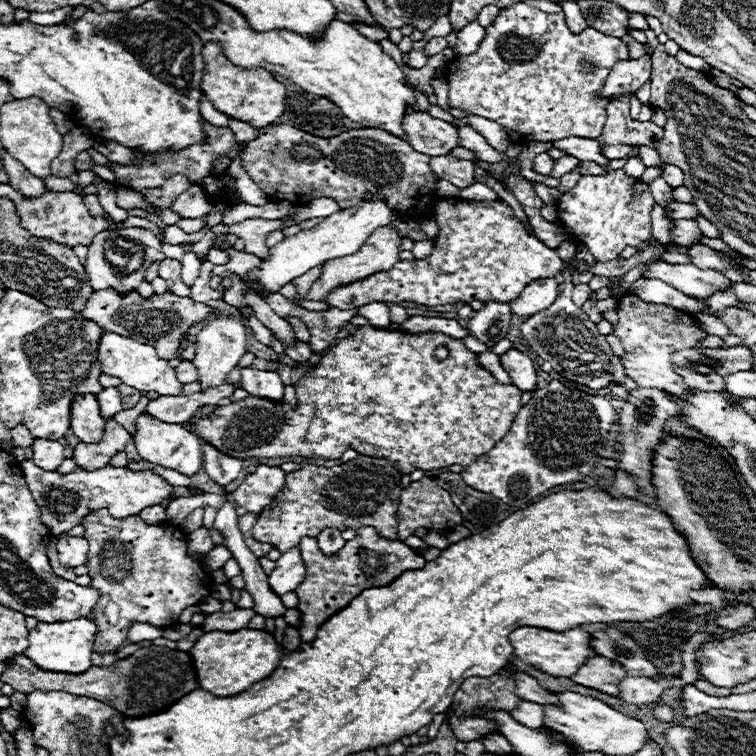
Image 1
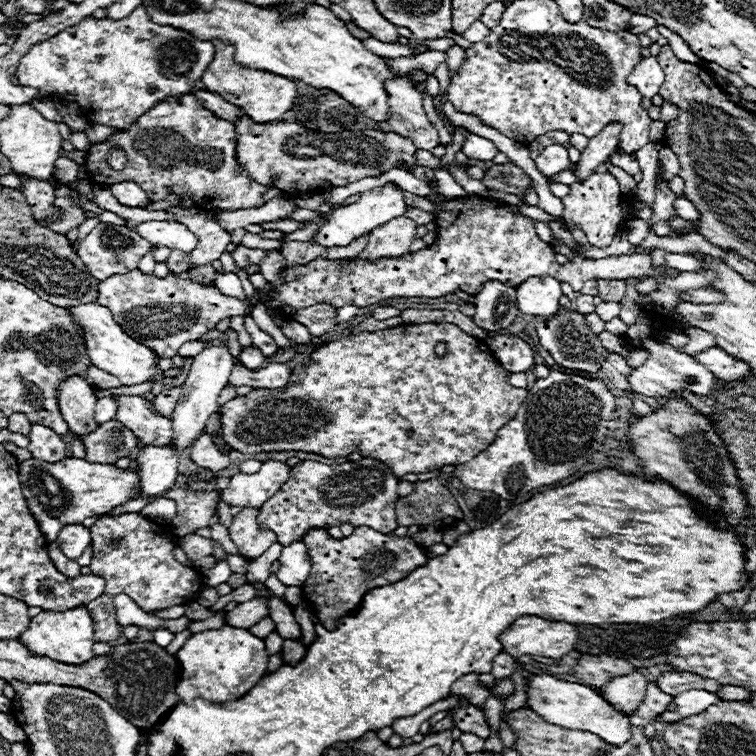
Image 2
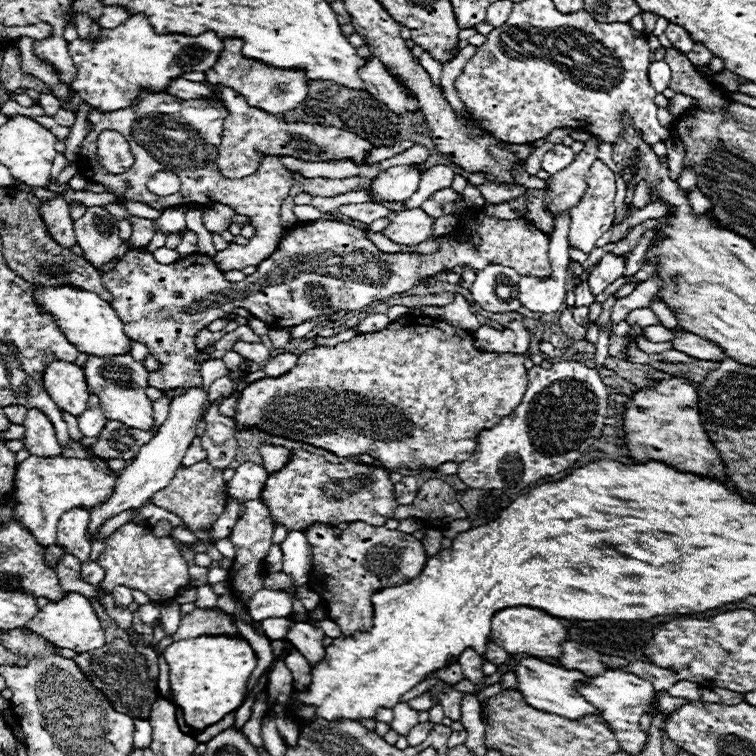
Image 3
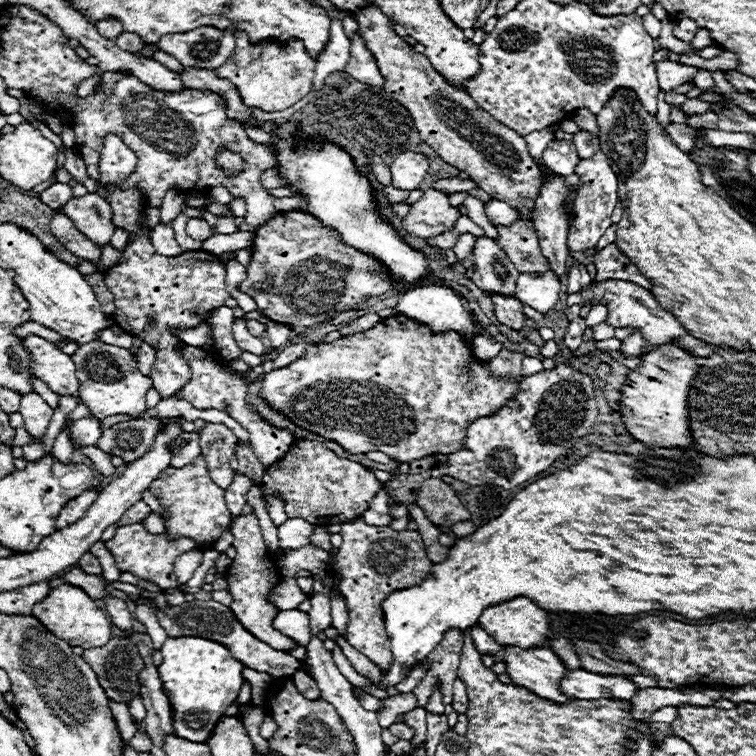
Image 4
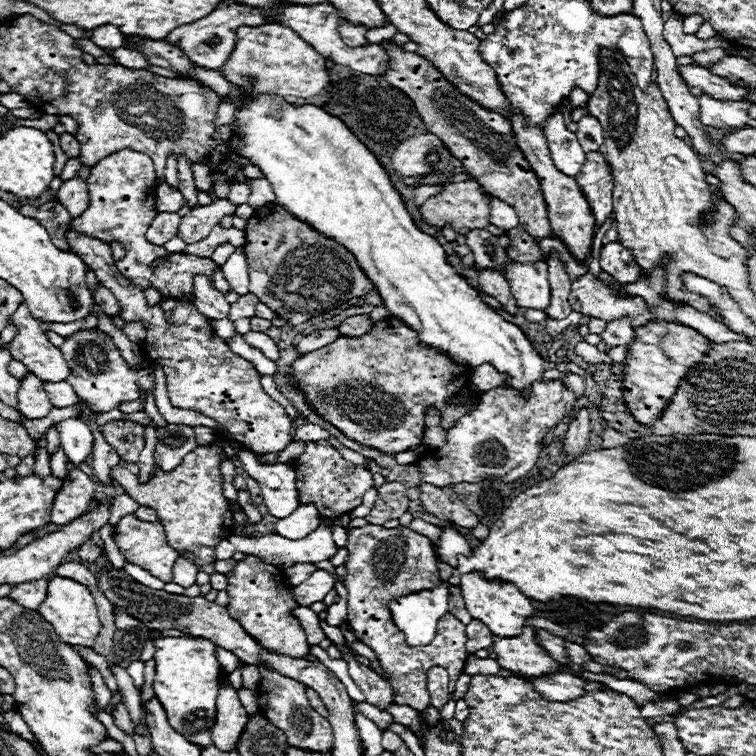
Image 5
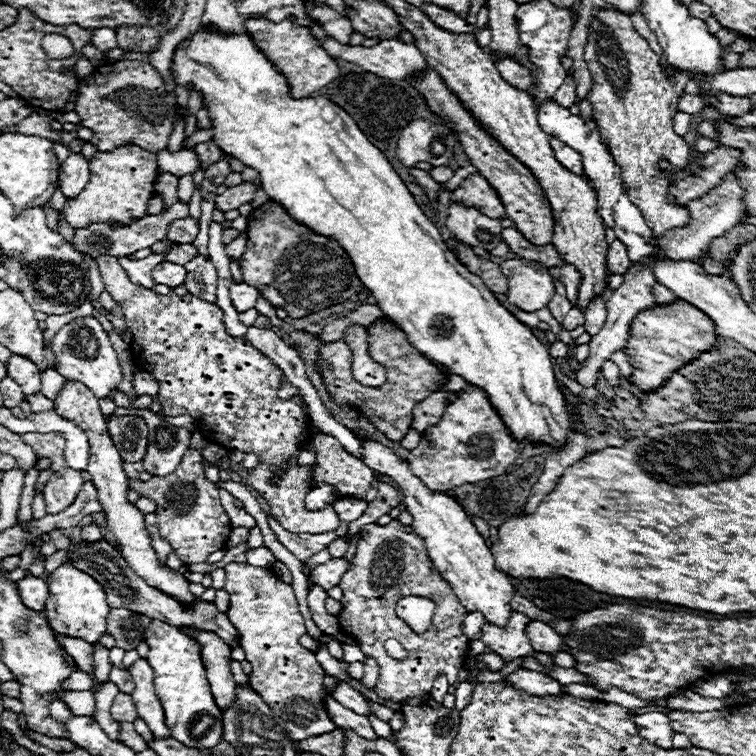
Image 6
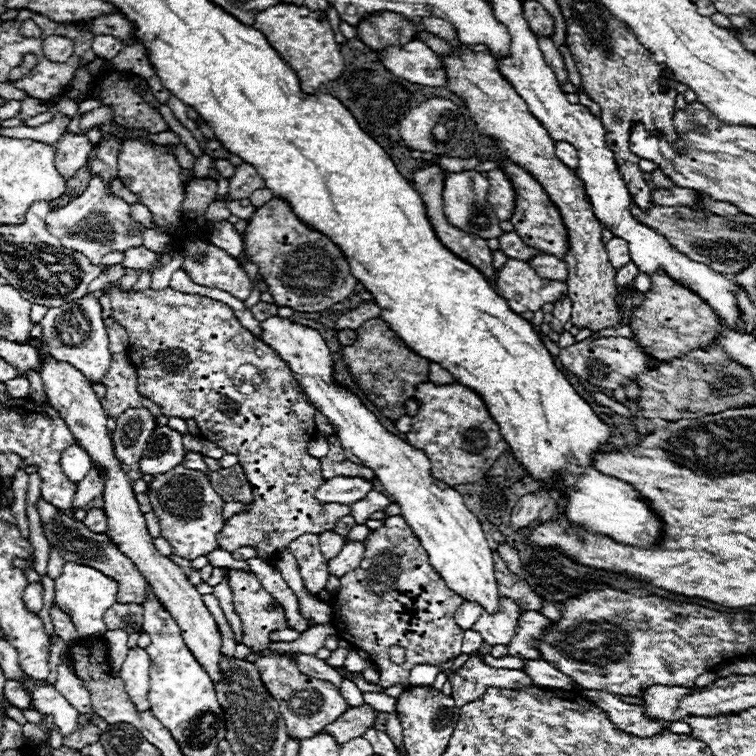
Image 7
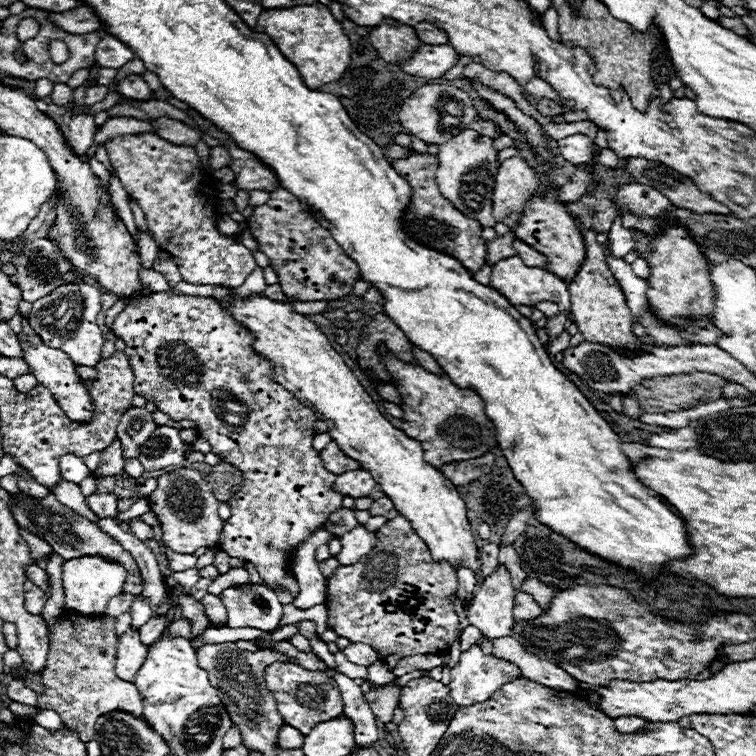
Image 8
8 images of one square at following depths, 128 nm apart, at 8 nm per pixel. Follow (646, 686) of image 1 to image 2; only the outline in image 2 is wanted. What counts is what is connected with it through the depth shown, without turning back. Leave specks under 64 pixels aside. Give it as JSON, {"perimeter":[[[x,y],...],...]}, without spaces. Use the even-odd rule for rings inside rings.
{"perimeter":[[[632,672],[626,676],[614,676],[606,686],[600,688],[602,698],[624,716],[632,716],[646,696],[646,676]]]}

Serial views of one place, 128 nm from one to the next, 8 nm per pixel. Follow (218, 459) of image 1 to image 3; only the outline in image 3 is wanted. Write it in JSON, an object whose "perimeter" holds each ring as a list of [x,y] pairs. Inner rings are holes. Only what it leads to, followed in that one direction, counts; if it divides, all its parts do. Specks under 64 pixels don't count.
{"perimeter":[[[196,436],[196,438],[192,440],[192,444],[190,444],[190,448],[186,450],[186,456],[184,456],[184,460],[182,460],[182,466],[192,466],[192,464],[196,464],[196,462],[200,462],[200,460],[206,460],[206,452],[202,450],[200,438]]]}

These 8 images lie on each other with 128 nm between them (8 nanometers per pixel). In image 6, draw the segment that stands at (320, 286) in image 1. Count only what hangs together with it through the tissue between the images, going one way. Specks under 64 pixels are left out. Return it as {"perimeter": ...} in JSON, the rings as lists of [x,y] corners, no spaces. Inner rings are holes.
{"perimeter":[[[472,174],[468,176],[454,192],[452,192],[452,200],[460,200],[460,202],[468,202],[468,206],[476,206],[478,210],[484,210],[484,214],[488,214],[490,218],[506,218],[506,208],[500,202],[498,192],[486,182],[484,176],[480,174]]]}

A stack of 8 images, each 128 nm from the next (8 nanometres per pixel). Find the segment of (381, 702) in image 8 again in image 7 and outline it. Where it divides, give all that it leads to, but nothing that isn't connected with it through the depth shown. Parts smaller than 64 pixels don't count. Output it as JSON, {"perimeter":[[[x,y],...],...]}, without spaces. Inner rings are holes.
{"perimeter":[[[362,704],[362,706],[350,706],[336,722],[328,724],[324,730],[328,730],[328,734],[332,734],[336,738],[336,742],[344,744],[352,738],[364,736],[364,732],[368,728],[376,726],[376,710],[370,704]]]}

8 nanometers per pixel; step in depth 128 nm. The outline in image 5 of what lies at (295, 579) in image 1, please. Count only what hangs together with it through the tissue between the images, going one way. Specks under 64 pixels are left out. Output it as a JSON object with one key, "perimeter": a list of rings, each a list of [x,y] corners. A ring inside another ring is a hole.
{"perimeter":[[[300,504],[290,516],[276,522],[276,534],[292,540],[308,536],[318,526],[318,508],[314,504]]]}

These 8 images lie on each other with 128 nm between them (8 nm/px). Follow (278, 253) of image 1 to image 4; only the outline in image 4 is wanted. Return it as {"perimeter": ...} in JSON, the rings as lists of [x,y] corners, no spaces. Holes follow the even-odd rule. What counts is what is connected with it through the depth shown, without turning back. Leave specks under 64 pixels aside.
{"perimeter":[[[402,152],[394,158],[390,172],[392,172],[392,186],[400,190],[416,190],[424,176],[428,174],[430,160],[426,154],[420,152]]]}

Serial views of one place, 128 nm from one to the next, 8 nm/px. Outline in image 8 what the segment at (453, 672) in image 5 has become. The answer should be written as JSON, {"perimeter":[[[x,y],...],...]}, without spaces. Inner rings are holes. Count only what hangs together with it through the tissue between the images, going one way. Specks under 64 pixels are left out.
{"perimeter":[[[404,516],[392,518],[380,530],[380,542],[370,550],[360,562],[352,566],[338,566],[332,578],[326,578],[326,610],[328,626],[342,638],[350,642],[362,642],[372,646],[378,652],[378,658],[384,660],[388,668],[394,668],[400,658],[414,654],[440,654],[448,652],[450,644],[460,632],[458,614],[454,612],[448,596],[458,588],[458,578],[454,568],[440,560],[436,562],[426,546],[426,542],[412,530],[410,522]]]}

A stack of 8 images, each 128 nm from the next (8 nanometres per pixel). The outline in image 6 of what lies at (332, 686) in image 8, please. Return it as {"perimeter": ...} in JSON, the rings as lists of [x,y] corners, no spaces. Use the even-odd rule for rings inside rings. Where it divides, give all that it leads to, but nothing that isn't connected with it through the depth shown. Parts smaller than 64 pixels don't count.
{"perimeter":[[[226,564],[224,570],[226,570],[226,588],[224,590],[230,594],[228,618],[240,632],[240,646],[246,652],[246,660],[252,664],[252,674],[250,674],[252,688],[256,692],[260,692],[264,702],[268,702],[272,706],[272,710],[276,710],[276,714],[286,722],[290,740],[300,742],[310,736],[334,730],[336,724],[330,720],[330,716],[326,712],[326,704],[324,704],[324,698],[328,696],[328,692],[322,688],[324,670],[316,662],[316,654],[298,644],[298,636],[306,634],[306,626],[304,626],[304,618],[298,610],[298,602],[296,602],[292,586],[280,582],[272,574],[270,568],[256,568],[250,564]]]}

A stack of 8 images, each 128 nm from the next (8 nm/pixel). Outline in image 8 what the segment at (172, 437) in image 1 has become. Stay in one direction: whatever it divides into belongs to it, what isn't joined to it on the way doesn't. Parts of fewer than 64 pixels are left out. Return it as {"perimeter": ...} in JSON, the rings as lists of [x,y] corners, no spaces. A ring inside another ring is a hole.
{"perimeter":[[[66,284],[52,290],[48,296],[32,302],[30,326],[44,340],[46,346],[64,350],[74,364],[96,366],[102,358],[102,332],[96,326],[96,314],[100,312],[100,290],[90,284]]]}

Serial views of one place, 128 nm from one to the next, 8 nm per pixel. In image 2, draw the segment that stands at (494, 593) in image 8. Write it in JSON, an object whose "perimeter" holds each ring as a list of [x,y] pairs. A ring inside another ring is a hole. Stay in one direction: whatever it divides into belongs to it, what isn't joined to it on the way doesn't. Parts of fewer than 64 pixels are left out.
{"perimeter":[[[540,672],[530,674],[526,678],[526,692],[528,692],[528,708],[552,724],[574,730],[590,730],[592,734],[604,738],[612,746],[622,746],[624,742],[630,740],[630,720],[620,712],[614,712],[608,706],[608,702],[604,702],[604,698],[596,694],[590,686],[566,682],[548,672]]]}

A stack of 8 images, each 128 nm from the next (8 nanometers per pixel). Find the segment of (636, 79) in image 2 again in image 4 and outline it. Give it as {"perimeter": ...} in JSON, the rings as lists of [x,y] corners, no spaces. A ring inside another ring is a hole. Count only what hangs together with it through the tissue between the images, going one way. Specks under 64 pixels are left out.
{"perimeter":[[[658,62],[658,84],[662,90],[672,90],[680,84],[686,84],[686,82],[692,82],[694,76],[698,74],[698,68],[696,66],[686,66],[686,64],[680,64],[680,62]]]}

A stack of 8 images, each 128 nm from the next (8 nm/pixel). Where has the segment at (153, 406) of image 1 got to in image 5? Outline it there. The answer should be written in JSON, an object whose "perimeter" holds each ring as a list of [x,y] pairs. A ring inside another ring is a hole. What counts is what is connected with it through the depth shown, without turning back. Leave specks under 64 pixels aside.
{"perimeter":[[[324,328],[324,330],[316,330],[316,332],[308,334],[308,336],[304,336],[304,338],[298,342],[296,348],[298,348],[300,354],[306,354],[306,352],[318,350],[318,348],[322,348],[322,346],[326,346],[326,344],[338,340],[340,336],[342,336],[342,334],[340,334],[338,328]]]}

